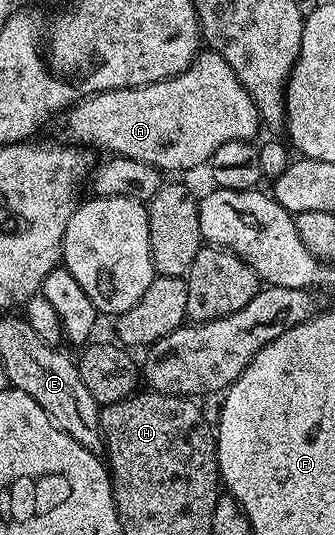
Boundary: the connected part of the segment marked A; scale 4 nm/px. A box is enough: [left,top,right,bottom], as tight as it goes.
[67,48,262,172]

